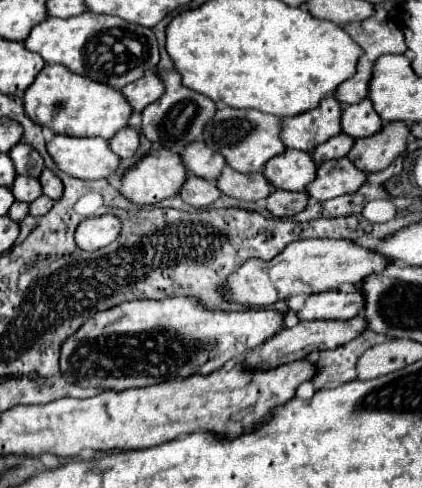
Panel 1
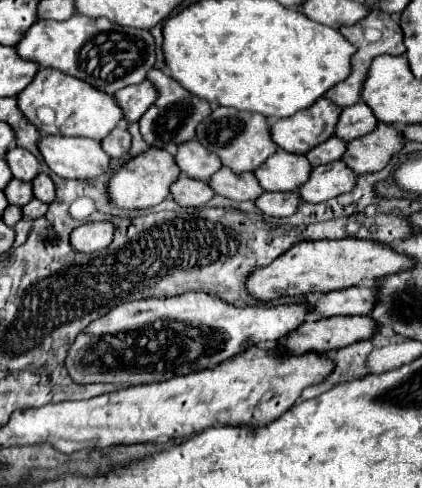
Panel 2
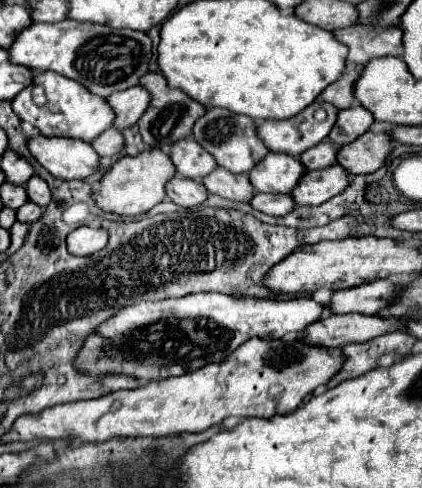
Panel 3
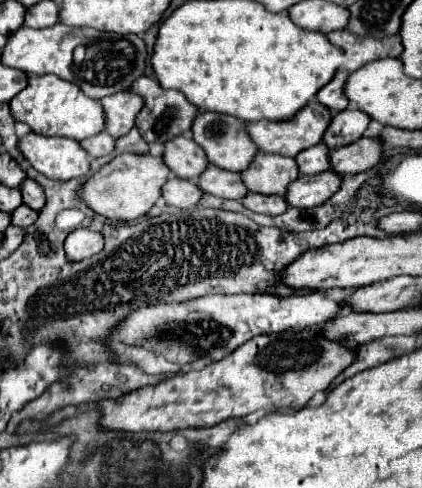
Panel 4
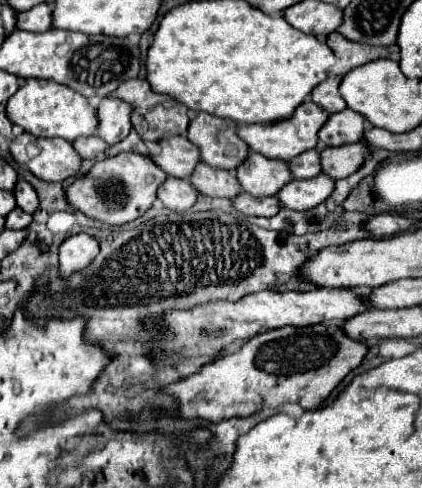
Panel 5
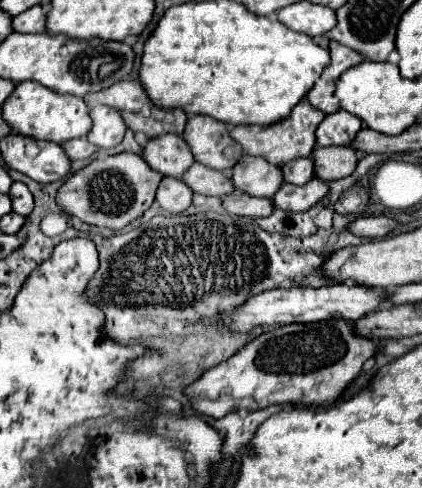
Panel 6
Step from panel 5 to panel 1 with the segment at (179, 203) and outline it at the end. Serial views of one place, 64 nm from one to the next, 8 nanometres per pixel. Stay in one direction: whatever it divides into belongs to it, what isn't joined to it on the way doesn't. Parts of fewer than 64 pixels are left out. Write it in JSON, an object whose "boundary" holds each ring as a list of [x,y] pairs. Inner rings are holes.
{"boundary":[[[190,176],[178,196],[194,208],[196,208],[196,204],[204,204],[204,208],[208,208],[212,202],[216,202],[220,198],[220,194],[222,192],[216,188],[216,182],[208,182],[208,180]]]}

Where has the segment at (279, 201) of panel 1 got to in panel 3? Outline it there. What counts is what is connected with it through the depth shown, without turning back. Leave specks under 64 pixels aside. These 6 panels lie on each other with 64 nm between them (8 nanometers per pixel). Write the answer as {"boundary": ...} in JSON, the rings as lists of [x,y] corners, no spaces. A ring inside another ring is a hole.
{"boundary":[[[256,194],[250,204],[268,216],[286,216],[294,210],[292,194]]]}

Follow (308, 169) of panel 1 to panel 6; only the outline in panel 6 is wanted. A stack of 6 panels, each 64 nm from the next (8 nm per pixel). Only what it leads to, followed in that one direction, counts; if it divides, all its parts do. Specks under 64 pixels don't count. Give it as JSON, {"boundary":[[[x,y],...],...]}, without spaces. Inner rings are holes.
{"boundary":[[[246,154],[240,158],[236,168],[232,168],[232,184],[250,196],[272,198],[276,188],[284,184],[284,176],[280,176],[280,168],[274,164]]]}

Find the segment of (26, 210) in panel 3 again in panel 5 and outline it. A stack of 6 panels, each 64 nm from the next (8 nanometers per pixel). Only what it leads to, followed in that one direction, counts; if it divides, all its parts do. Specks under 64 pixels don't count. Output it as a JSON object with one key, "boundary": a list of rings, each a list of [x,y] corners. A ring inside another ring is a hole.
{"boundary":[[[14,208],[6,216],[6,228],[10,228],[10,230],[22,230],[22,228],[28,228],[30,224],[32,224],[32,214],[20,212],[20,208]]]}

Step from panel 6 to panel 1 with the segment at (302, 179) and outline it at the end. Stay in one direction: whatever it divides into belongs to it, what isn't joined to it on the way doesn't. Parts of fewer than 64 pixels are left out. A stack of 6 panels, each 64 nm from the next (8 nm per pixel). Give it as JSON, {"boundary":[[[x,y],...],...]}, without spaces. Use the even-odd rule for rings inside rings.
{"boundary":[[[338,134],[338,136],[332,136],[330,140],[326,140],[324,144],[320,144],[312,158],[316,164],[320,164],[320,160],[332,160],[332,158],[344,158],[350,150],[352,150],[352,144],[354,144],[354,138],[348,136],[348,134]]]}

